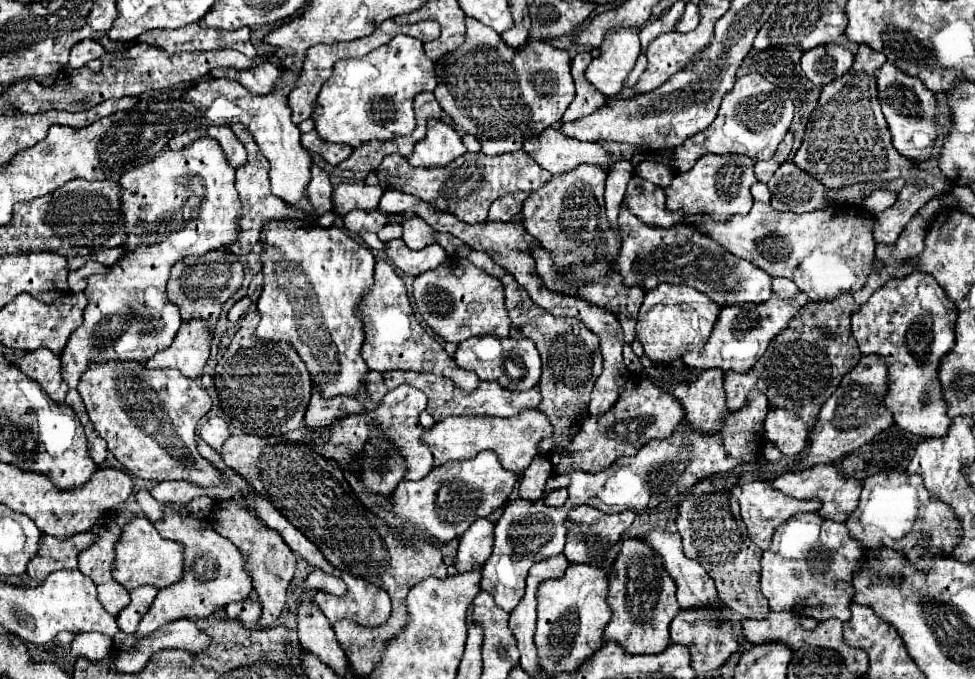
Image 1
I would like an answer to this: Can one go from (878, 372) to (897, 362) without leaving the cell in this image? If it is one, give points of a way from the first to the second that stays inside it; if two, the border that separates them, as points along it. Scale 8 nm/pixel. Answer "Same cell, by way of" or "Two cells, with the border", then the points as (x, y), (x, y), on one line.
Two cells, with the border (861, 355), (881, 354), (884, 357), (886, 364), (888, 365), (889, 390), (884, 402), (885, 405), (890, 409), (890, 412), (893, 414), (895, 425)

